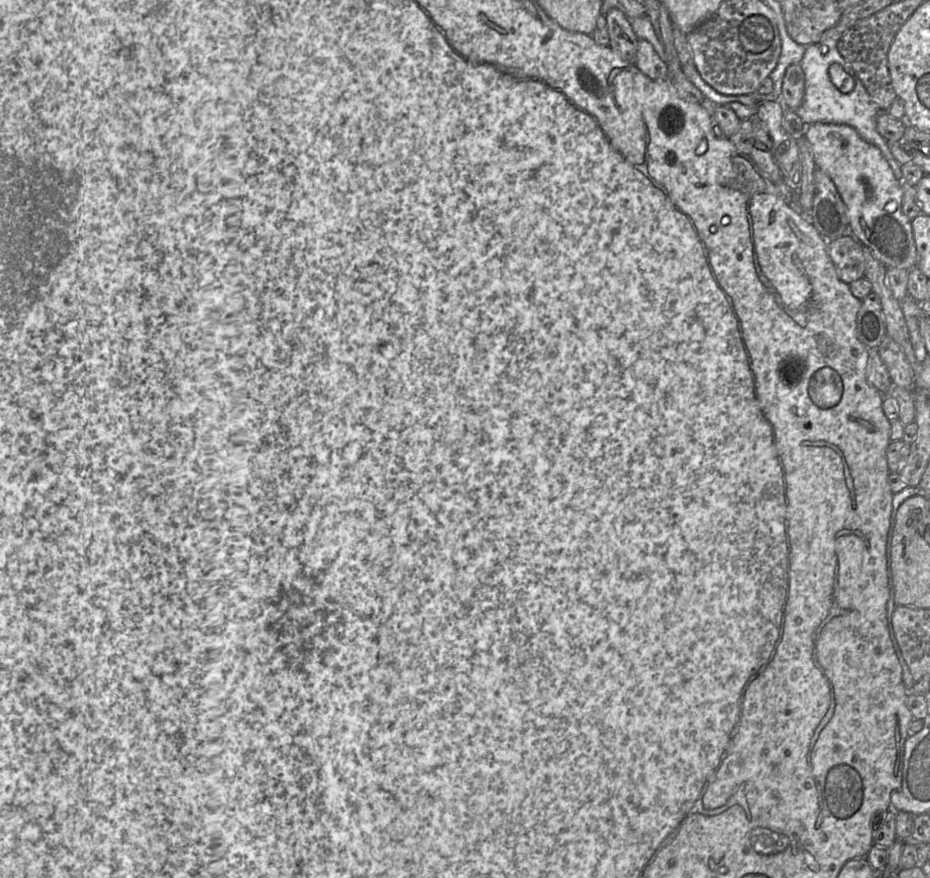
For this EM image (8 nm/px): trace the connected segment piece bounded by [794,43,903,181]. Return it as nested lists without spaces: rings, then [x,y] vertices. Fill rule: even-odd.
[[[820,43],[807,45],[803,58],[799,63],[805,75],[805,95],[801,106],[797,110],[794,110],[795,113],[806,125],[831,123],[851,126],[864,140],[881,150],[893,170],[896,179],[903,181],[901,164],[892,155],[887,141],[877,131],[876,120],[878,114],[882,111],[881,108],[868,94],[852,66],[839,53],[837,44],[829,48],[827,54],[821,53],[821,46],[822,44]],[[832,63],[840,64],[845,72],[853,78],[855,86],[852,92],[844,94],[832,83],[828,74],[828,69]]]

